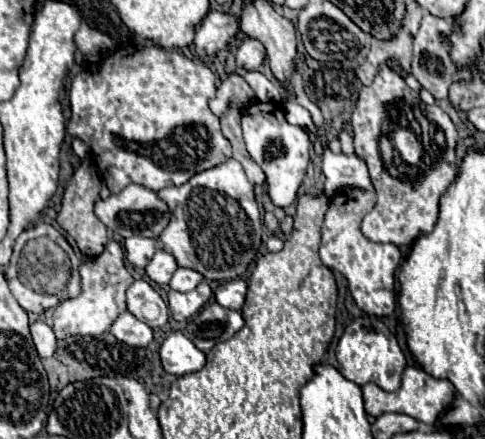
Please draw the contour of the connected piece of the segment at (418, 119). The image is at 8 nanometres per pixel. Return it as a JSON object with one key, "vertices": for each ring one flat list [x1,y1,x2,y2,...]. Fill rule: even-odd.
{"vertices":[[382,66,376,80,360,90,360,98,356,102,356,110,350,118,350,124,354,132,356,156,360,156,368,164,370,178,376,190,376,206,362,220,362,234,366,234,366,238,370,238,372,242,394,244,394,246,410,246,422,234,430,234,430,230,434,230,438,220,440,198,442,194,446,194,446,190,458,176,458,164,456,164,458,132,450,116,440,106,424,104,418,92,410,90,396,72,392,72,388,66],[384,136,392,142,394,148,394,158,388,162,382,158,380,152,380,138]]}

